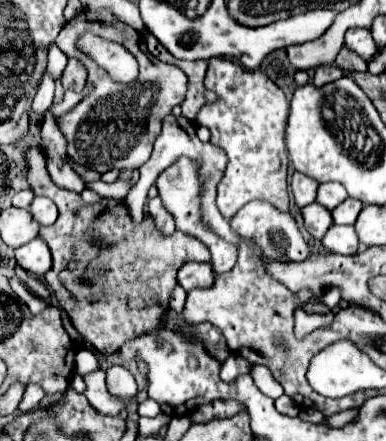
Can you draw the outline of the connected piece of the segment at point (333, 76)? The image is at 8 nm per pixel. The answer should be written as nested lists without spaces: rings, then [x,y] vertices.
[[[322,64],[314,72],[314,84],[316,86],[322,86],[322,84],[328,84],[328,82],[338,80],[342,76],[344,76],[344,72],[336,64]]]

